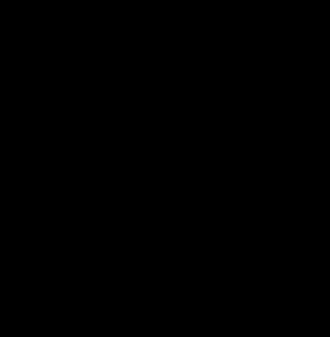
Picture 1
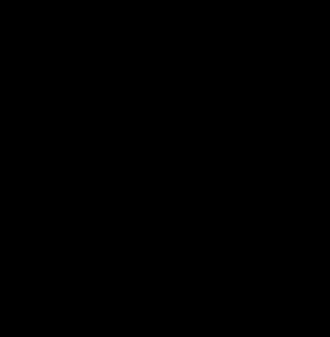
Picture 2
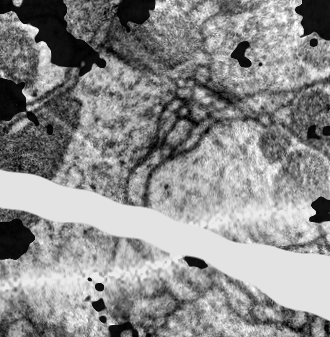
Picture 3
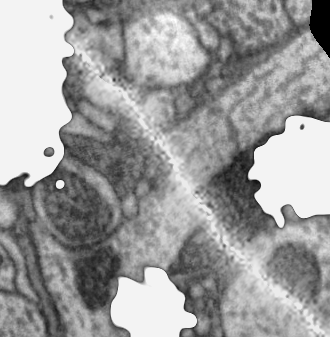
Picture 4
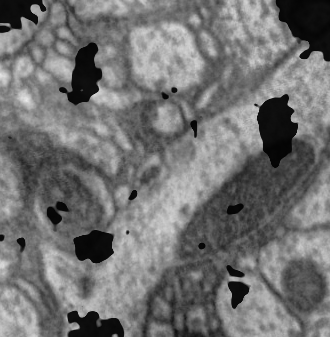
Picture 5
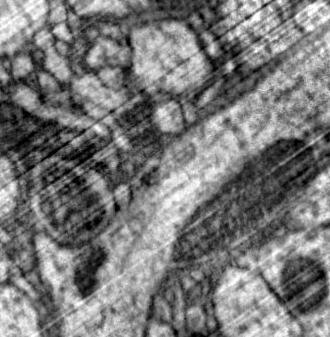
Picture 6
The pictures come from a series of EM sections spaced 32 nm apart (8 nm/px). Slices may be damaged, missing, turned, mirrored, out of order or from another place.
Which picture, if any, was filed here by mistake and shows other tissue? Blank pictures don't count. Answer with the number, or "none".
3

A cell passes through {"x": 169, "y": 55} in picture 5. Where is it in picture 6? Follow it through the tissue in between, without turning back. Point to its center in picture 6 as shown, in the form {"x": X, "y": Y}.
{"x": 168, "y": 57}

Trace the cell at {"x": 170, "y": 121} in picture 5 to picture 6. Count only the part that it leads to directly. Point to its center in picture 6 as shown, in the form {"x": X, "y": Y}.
{"x": 167, "y": 115}

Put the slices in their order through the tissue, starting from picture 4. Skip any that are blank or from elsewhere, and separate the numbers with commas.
4, 6, 5

